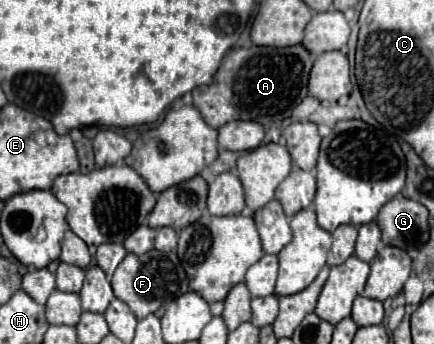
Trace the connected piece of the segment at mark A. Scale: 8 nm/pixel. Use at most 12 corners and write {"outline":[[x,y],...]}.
{"outline":[[303,45],[229,51],[193,89],[207,125],[269,129],[307,97]]}

